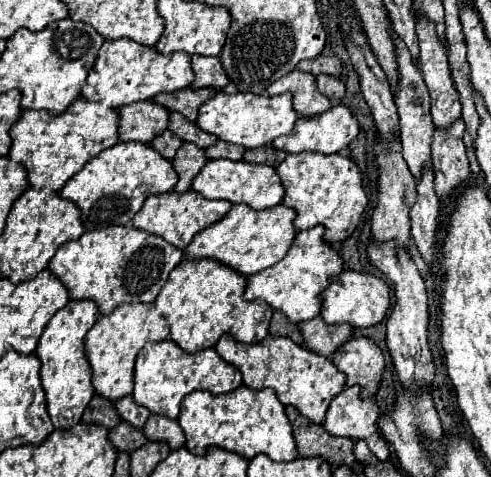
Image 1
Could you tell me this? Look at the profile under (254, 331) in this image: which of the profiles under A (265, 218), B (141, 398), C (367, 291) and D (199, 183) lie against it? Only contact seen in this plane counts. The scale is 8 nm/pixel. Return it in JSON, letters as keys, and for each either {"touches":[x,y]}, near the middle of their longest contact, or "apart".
{"A":{"touches":[219,264]},"B":{"touches":[187,351]},"C":"apart","D":"apart"}

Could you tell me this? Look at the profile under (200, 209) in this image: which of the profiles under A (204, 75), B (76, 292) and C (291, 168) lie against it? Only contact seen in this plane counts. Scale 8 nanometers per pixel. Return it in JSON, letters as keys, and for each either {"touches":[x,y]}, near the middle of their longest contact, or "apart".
{"A":"apart","B":{"touches":[157,236]},"C":"apart"}

